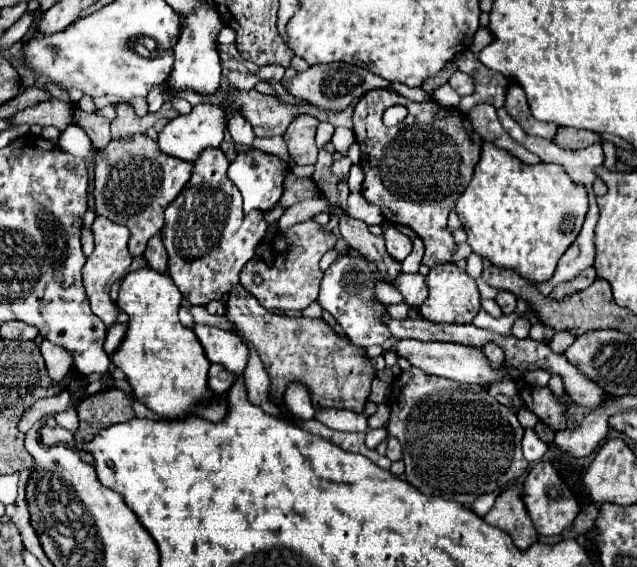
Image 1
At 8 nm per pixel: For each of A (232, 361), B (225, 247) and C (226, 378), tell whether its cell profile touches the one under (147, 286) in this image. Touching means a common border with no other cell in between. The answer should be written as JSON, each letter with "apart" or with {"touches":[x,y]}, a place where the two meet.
{"A":{"touches":[201,345]},"B":{"touches":[176,286]},"C":{"touches":[208,382]}}

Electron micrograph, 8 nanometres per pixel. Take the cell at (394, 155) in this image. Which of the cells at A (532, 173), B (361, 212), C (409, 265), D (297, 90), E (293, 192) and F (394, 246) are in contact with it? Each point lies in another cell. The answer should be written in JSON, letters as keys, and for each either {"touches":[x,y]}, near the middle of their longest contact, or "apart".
{"A":{"touches":[472,174]},"B":{"touches":[374,205]},"C":{"touches":[423,246]},"D":{"touches":[374,89]},"E":"apart","F":{"touches":[391,222]}}

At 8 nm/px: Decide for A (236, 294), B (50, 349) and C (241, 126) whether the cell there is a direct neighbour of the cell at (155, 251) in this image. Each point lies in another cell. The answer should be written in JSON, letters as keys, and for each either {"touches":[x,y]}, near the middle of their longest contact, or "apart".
{"A":"apart","B":"apart","C":"apart"}

